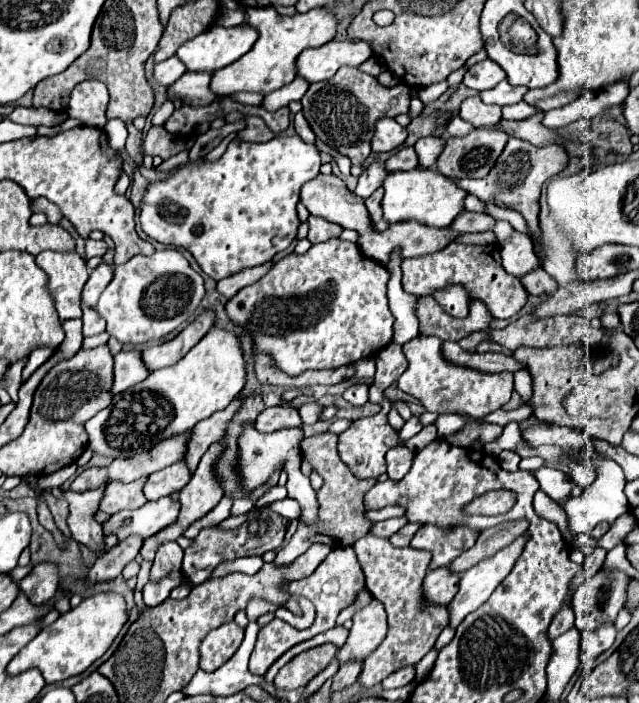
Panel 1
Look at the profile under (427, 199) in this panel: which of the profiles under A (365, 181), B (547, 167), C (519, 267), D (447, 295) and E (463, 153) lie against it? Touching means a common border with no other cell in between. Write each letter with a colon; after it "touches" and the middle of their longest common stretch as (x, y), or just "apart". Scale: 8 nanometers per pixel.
A: touches (383, 179)
B: touches (461, 187)
C: apart
D: apart
E: touches (445, 175)

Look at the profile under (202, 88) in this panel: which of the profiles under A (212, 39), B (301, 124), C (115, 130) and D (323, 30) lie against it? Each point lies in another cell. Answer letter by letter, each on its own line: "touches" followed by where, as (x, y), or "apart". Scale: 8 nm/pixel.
A: touches (199, 71)
B: apart
C: apart
D: touches (211, 87)

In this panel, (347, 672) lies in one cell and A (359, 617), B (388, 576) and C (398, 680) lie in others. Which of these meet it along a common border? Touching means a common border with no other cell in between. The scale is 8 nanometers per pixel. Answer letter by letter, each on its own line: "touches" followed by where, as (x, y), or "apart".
A: touches (352, 659)
B: touches (361, 670)
C: apart

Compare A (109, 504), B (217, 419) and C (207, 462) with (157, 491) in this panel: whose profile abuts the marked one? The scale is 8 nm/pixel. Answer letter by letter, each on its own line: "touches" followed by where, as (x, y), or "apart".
A: touches (143, 487)
B: touches (187, 465)
C: touches (187, 483)

